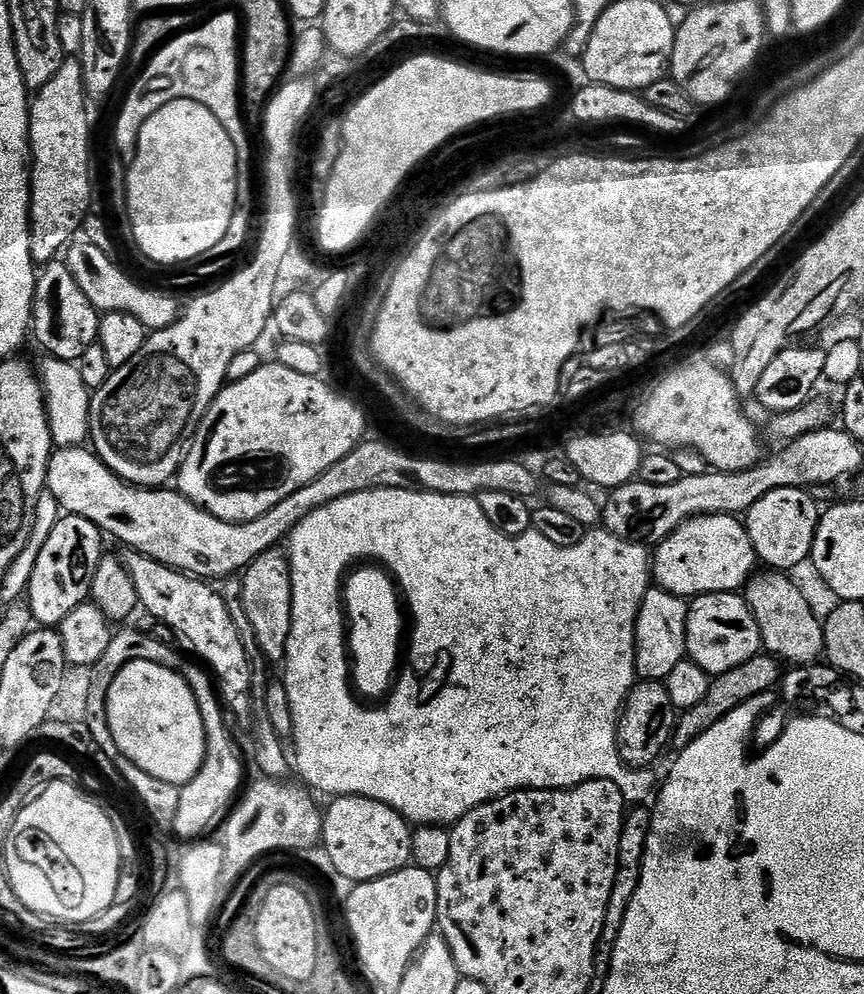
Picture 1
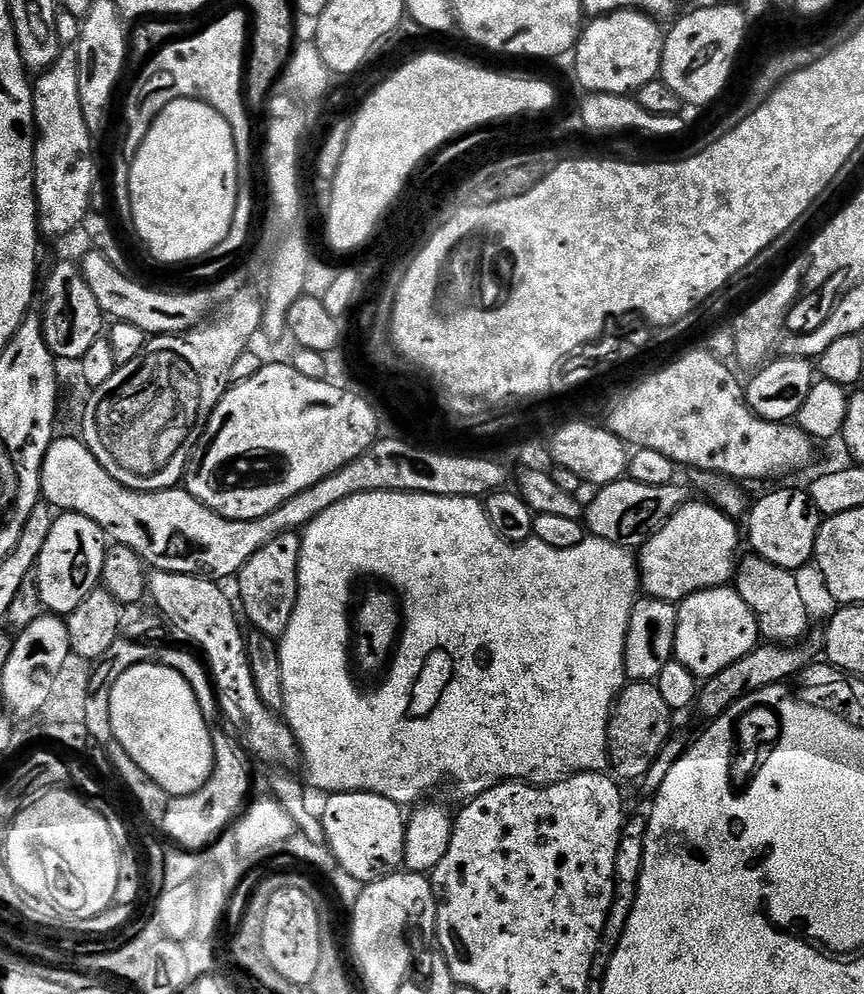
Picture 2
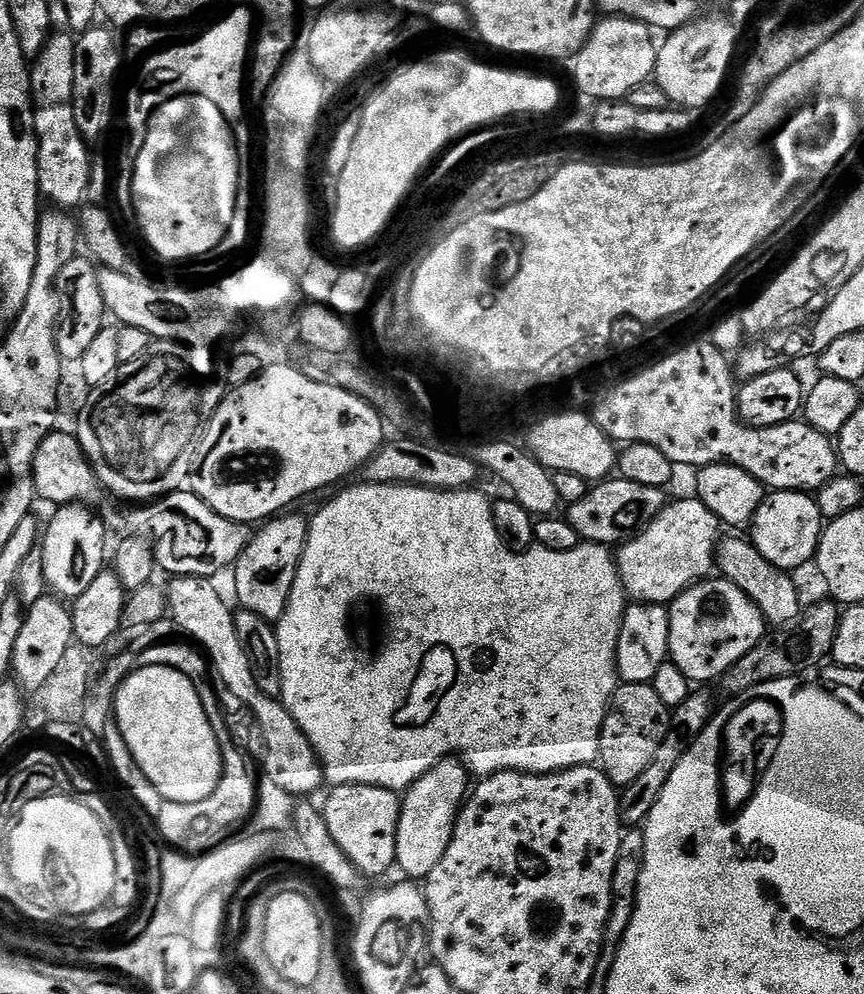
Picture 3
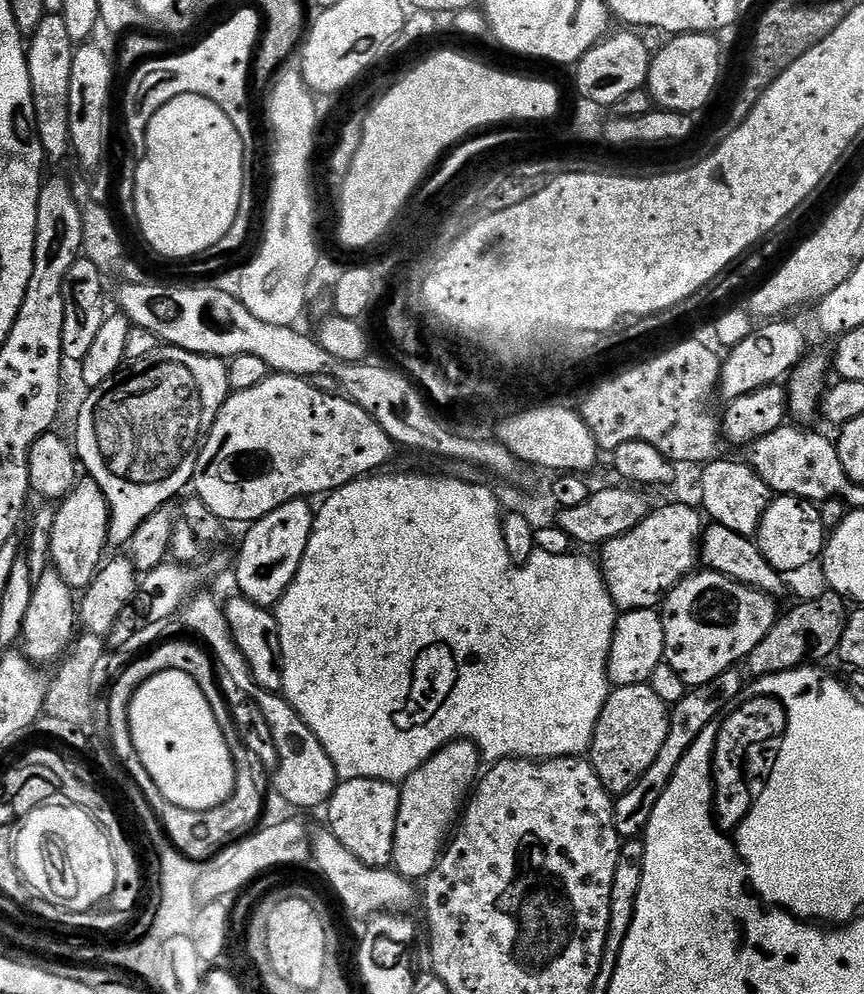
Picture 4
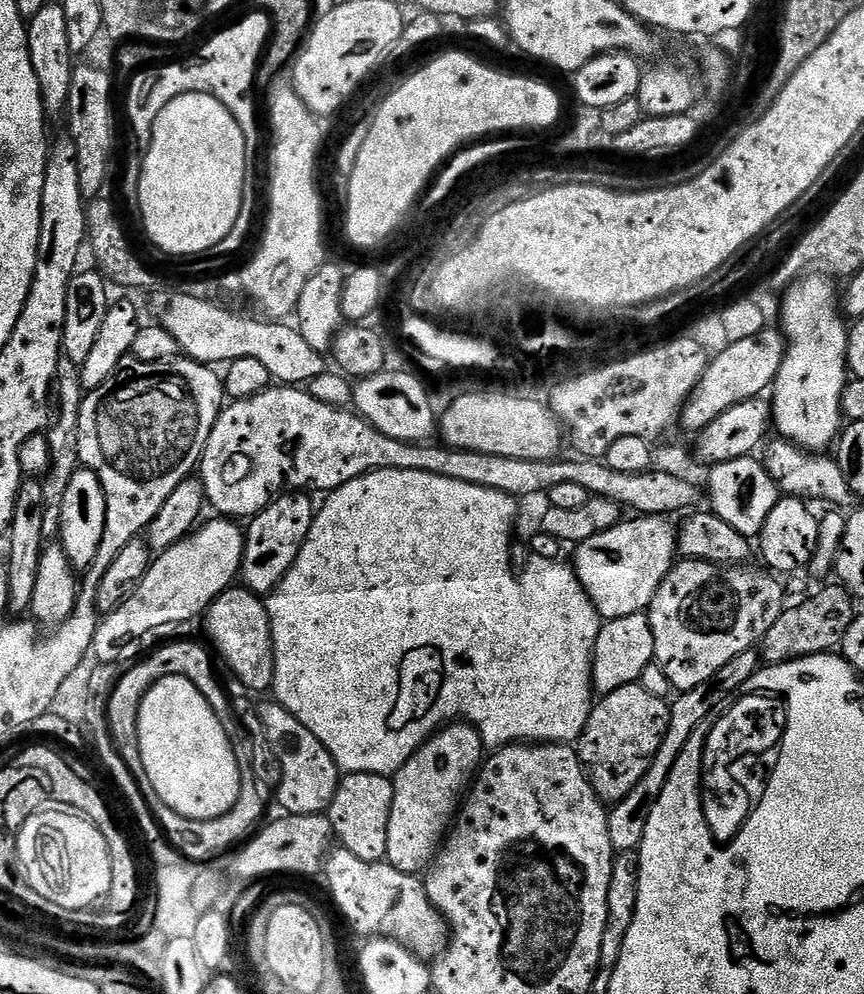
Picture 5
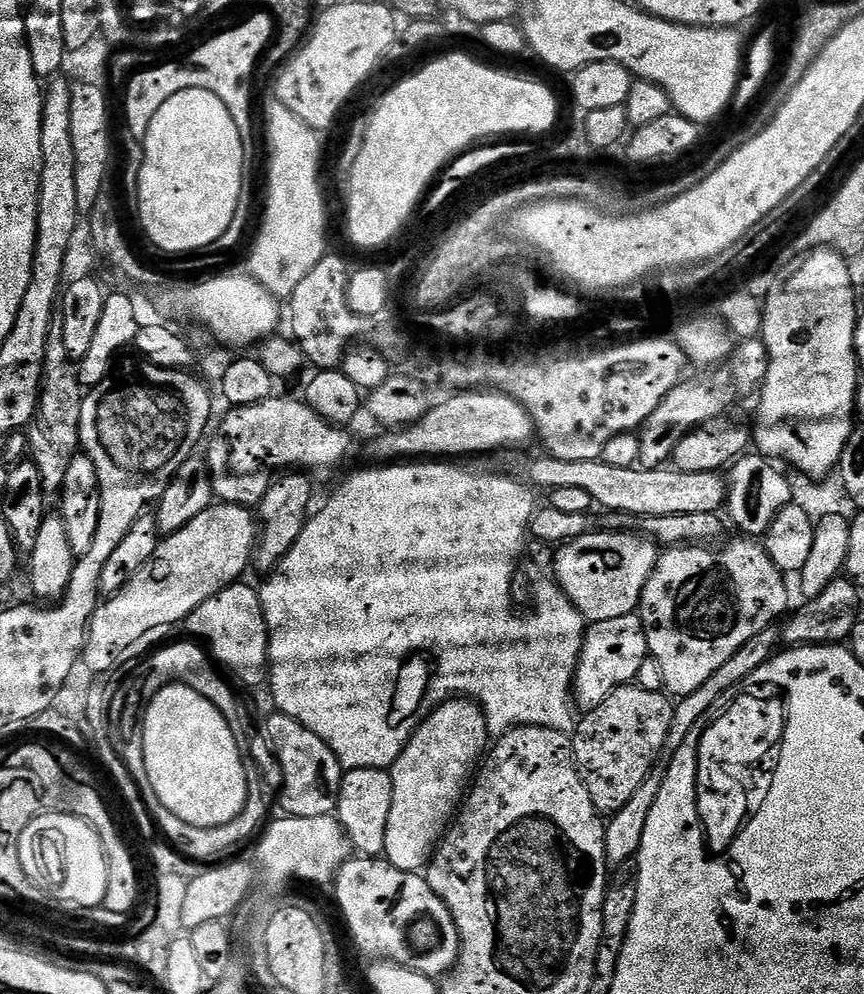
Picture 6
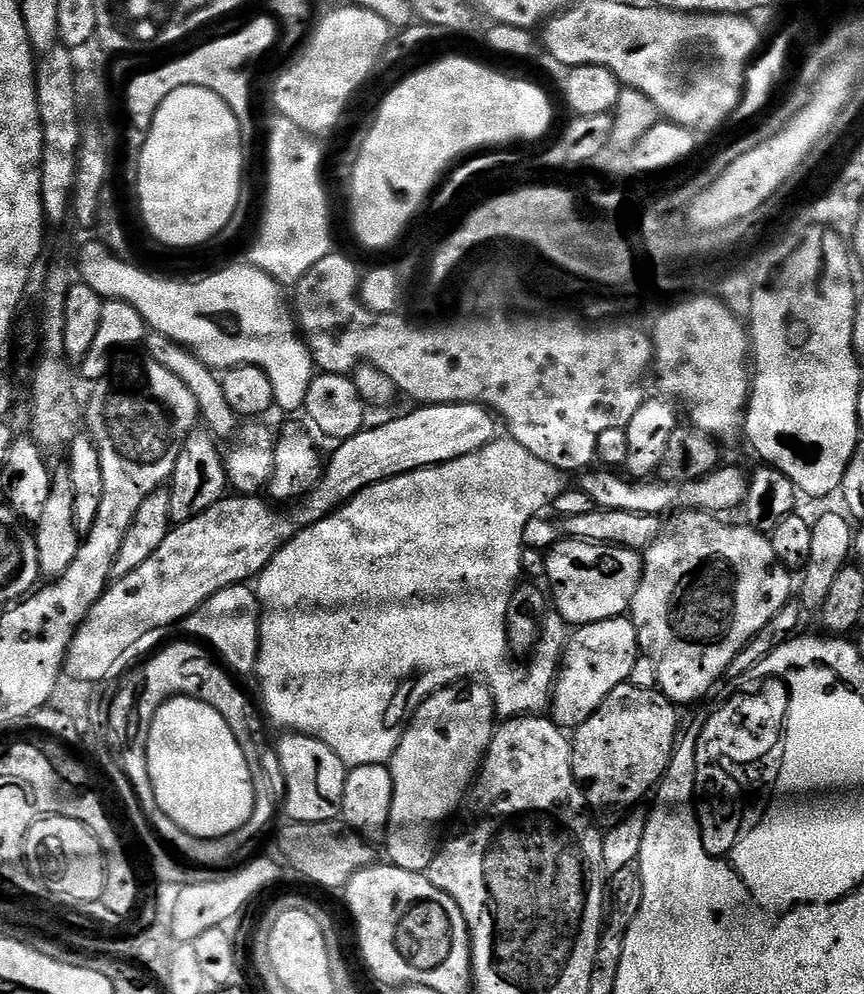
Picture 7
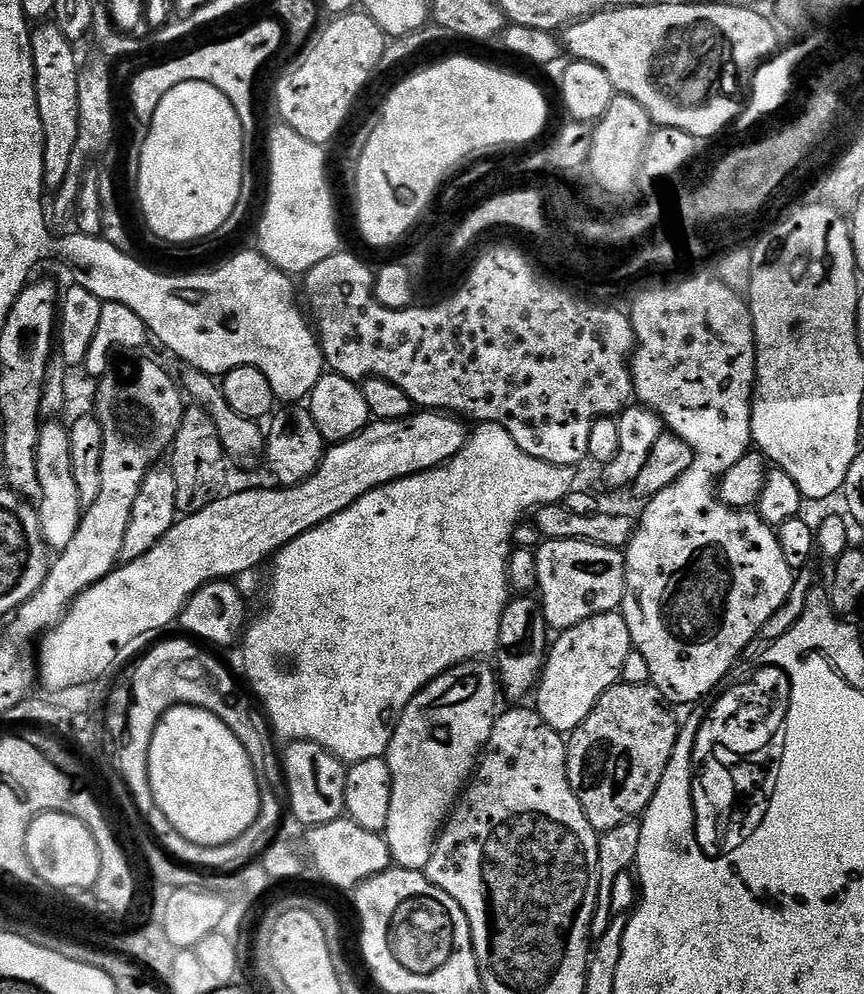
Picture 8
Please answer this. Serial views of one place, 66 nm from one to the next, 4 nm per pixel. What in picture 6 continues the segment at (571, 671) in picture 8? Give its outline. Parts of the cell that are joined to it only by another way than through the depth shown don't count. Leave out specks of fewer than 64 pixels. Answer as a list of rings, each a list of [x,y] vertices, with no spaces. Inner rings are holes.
[[[639,615],[595,621],[585,631],[584,645],[576,667],[574,704],[577,709],[597,708],[616,688],[631,684],[636,679],[642,662],[650,659],[644,627]]]

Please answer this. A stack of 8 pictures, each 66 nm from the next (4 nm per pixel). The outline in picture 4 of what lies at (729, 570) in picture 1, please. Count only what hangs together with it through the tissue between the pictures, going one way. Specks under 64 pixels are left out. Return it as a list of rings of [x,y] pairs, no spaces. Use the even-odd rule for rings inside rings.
[[[664,504],[661,508],[653,507],[648,517],[638,526],[634,526],[634,530],[613,540],[607,540],[602,545],[599,549],[598,567],[604,573],[604,581],[617,609],[656,608],[667,596],[668,591],[697,567],[698,543],[702,533],[701,513],[697,512],[688,504]]]

